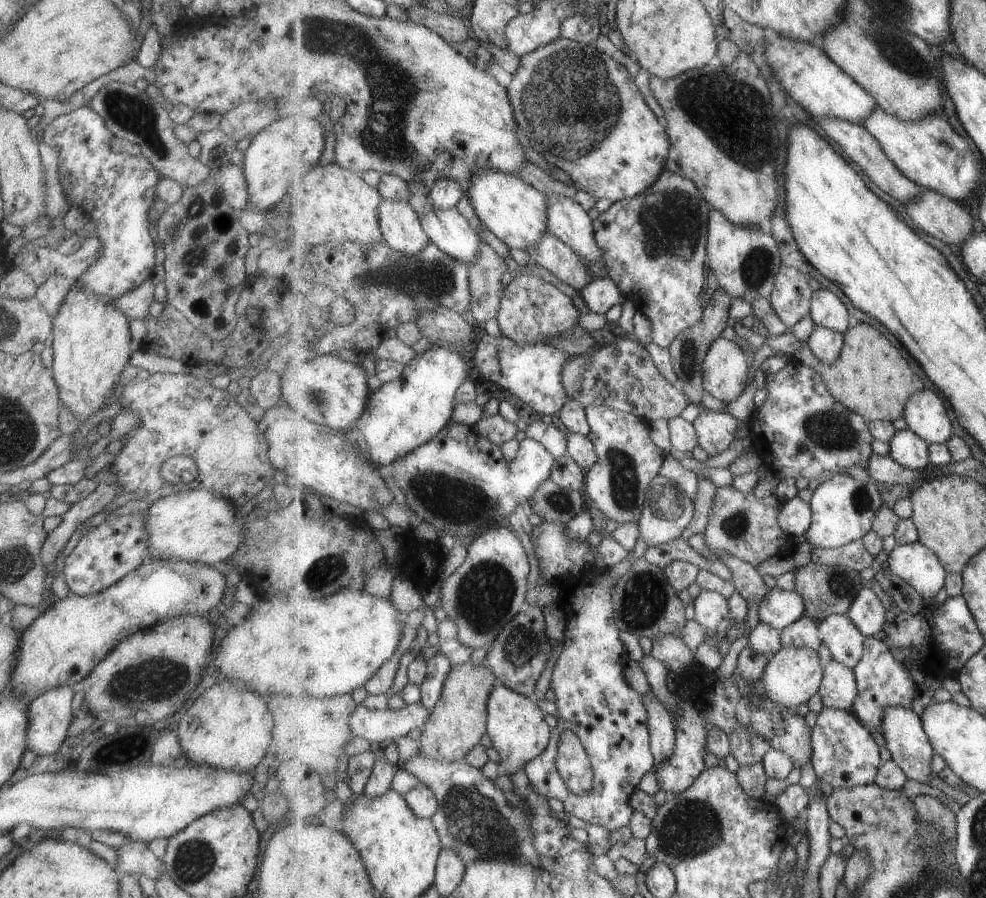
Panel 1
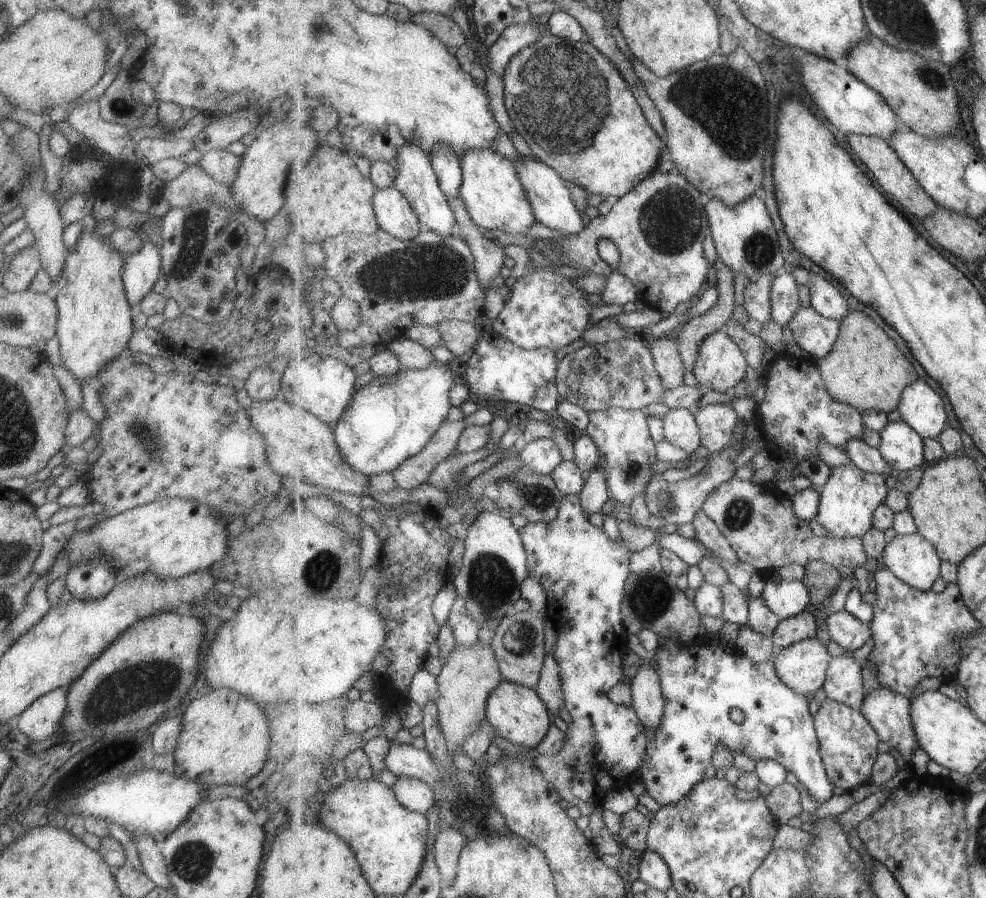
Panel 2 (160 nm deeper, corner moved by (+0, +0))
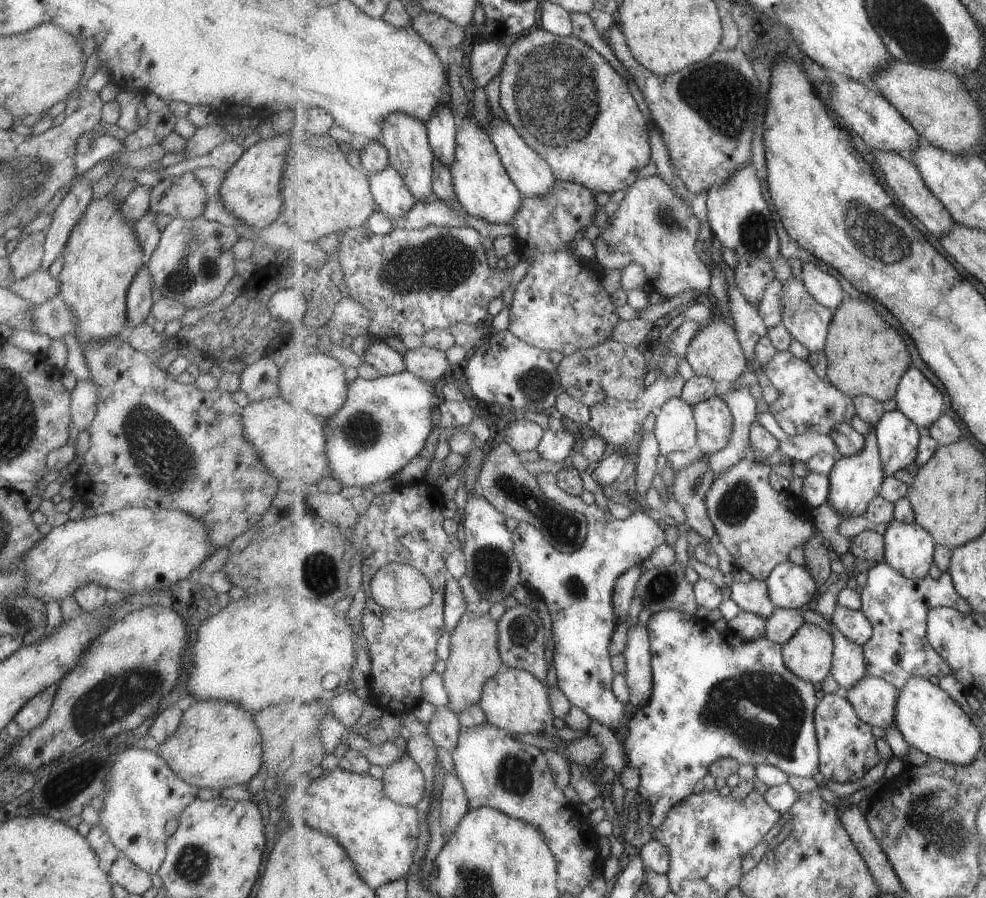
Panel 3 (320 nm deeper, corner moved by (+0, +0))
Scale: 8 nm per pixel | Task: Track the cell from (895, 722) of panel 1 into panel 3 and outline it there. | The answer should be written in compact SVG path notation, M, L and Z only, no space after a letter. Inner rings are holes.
M866 674L844 695L867 724L883 730L896 726L900 690L888 680Z

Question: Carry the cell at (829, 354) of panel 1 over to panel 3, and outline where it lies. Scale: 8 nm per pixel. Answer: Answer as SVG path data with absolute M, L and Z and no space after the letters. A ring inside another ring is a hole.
M795 277L783 281L784 287L780 294L782 295L782 309L784 319L782 323L788 328L788 331L794 336L795 340L803 344L811 352L825 352L826 340L828 339L829 329L832 326L835 310L819 304L809 292L808 286L802 277Z

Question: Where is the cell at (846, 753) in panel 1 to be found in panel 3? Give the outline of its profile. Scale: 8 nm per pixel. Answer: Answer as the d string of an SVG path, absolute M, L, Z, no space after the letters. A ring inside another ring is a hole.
M841 692L827 693L816 708L816 731L820 740L820 772L828 781L845 784L857 782L879 764L877 738L873 728L857 714L856 708Z

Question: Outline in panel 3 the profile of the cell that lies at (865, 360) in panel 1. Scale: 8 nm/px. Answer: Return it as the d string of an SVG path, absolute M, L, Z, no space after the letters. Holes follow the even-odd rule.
M845 299L835 310L826 340L826 379L853 398L867 395L880 403L895 398L900 380L911 366L911 354L903 336L867 302Z

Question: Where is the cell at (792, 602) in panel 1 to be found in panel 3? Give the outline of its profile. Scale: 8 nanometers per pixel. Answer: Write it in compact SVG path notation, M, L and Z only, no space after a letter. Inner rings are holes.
M780 562L765 579L772 601L779 608L797 609L813 600L818 584L806 565Z

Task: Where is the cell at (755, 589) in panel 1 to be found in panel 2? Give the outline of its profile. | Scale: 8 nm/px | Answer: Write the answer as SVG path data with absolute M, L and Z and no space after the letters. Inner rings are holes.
M703 510L691 522L695 528L696 538L717 557L733 564L739 564L740 558L729 539L721 532L716 522Z

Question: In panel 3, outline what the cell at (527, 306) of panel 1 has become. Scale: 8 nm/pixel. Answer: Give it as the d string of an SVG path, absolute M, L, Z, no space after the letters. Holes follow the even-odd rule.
M557 179L556 187L546 197L523 196L520 211L515 219L511 219L510 226L516 230L514 238L518 246L517 253L521 260L528 261L530 265L525 278L515 286L514 303L509 310L508 329L530 345L549 352L556 350L566 357L615 339L615 327L621 319L615 314L616 306L611 298L612 294L601 285L602 271L594 270L591 262L580 259L569 248L571 243L582 239L585 230L593 225L599 205L596 193L584 184Z

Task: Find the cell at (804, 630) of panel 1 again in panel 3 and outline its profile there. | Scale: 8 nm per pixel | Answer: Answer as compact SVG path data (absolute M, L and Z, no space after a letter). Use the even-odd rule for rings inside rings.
M777 607L773 614L766 618L766 637L784 645L804 624L805 618L799 614L799 610Z

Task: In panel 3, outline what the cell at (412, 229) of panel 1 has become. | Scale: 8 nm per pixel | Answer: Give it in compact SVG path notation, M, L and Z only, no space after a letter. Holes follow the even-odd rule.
M389 166L368 177L376 204L389 218L405 216L419 200L406 185L403 175Z

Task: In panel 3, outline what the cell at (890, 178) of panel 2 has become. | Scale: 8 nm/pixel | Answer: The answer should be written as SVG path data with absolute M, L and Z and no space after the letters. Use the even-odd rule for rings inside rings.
M872 149L871 154L875 162L879 164L886 182L890 185L894 193L898 196L900 203L905 206L916 218L937 238L951 232L951 229L957 224L949 209L944 206L942 200L939 200L933 191L925 182L919 167L910 157L893 151L882 151Z

